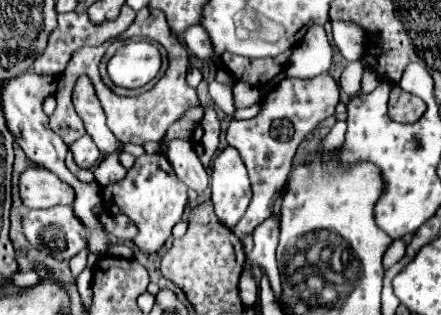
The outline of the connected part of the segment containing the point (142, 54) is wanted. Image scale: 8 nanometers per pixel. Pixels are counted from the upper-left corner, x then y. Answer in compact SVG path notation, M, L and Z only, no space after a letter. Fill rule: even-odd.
M150 40L124 44L108 62L106 70L114 86L140 88L150 82L162 66L160 50Z

